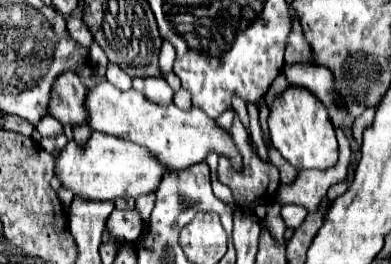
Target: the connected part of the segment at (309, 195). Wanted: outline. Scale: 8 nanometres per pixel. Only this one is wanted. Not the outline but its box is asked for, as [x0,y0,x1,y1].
[276,128,352,213]

